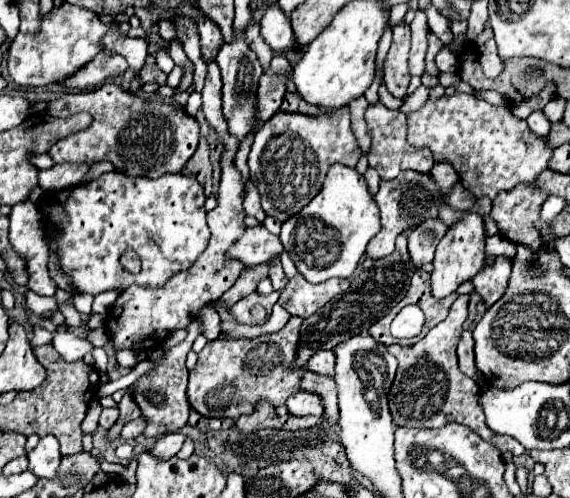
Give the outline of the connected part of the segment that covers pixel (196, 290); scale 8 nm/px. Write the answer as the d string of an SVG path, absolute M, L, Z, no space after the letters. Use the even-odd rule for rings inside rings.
M208 64L204 90L202 90L202 114L206 122L214 128L218 140L224 144L222 154L222 178L220 178L220 190L218 190L218 206L208 212L208 226L212 230L212 238L208 248L198 256L198 260L192 264L190 270L184 270L180 274L174 274L164 288L142 288L142 286L130 286L128 290L120 292L116 302L112 304L110 314L110 340L114 344L114 350L152 350L156 346L162 346L162 342L178 328L186 328L200 312L200 308L214 304L240 276L244 270L242 262L230 260L228 250L232 248L232 242L240 240L240 234L248 228L244 224L246 212L242 206L244 200L244 182L242 174L236 168L236 152L240 140L232 134L228 134L228 122L222 114L222 78L218 64ZM120 310L120 312L118 312ZM116 314L116 316L114 316Z

